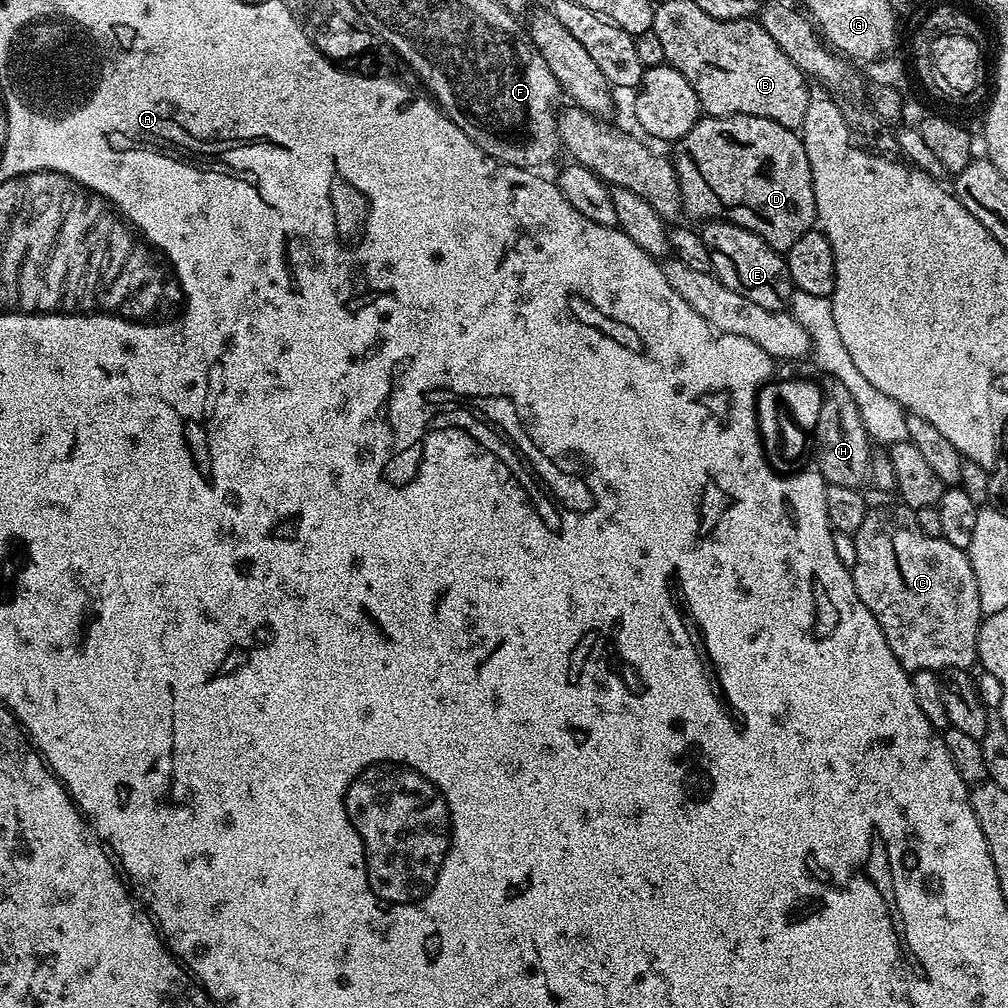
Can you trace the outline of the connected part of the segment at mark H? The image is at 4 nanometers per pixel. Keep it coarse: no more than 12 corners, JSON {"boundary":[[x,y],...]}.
{"boundary":[[838,378],[824,393],[814,431],[824,483],[863,489],[873,441]]}

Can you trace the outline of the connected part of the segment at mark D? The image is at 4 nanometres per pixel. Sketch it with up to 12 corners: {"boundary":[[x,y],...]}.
{"boundary":[[705,115],[675,145],[680,203],[775,252],[817,218],[803,139]]}

